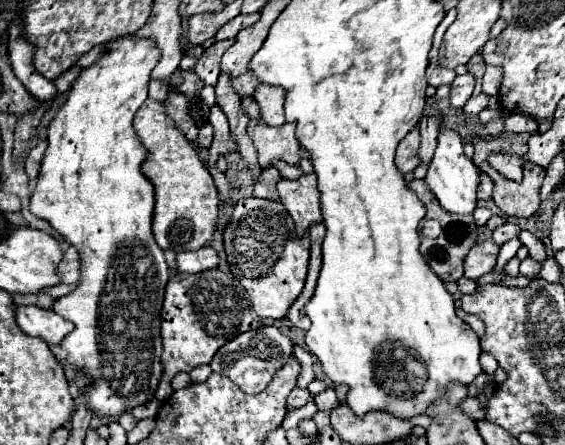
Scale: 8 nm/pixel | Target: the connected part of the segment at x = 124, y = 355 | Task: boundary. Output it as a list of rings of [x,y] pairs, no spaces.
[[[124,36],[124,38],[116,38],[112,42],[108,42],[108,52],[98,60],[94,62],[90,68],[82,70],[82,74],[76,78],[72,90],[70,90],[70,96],[66,100],[66,104],[58,110],[56,118],[52,120],[50,128],[48,128],[48,148],[44,152],[44,158],[42,158],[42,168],[40,168],[40,174],[38,174],[38,184],[32,192],[32,198],[30,198],[30,212],[36,214],[36,216],[42,216],[46,218],[52,228],[56,232],[60,232],[64,236],[64,240],[68,240],[80,254],[80,280],[78,280],[78,286],[68,294],[68,296],[62,296],[54,302],[54,312],[60,314],[62,318],[74,322],[74,330],[62,340],[62,350],[68,352],[66,354],[66,362],[70,366],[74,366],[74,370],[78,374],[84,374],[88,376],[92,382],[86,386],[84,390],[84,396],[88,400],[88,406],[92,412],[96,412],[98,416],[102,418],[116,418],[116,416],[122,416],[124,412],[130,412],[132,408],[136,406],[144,406],[148,402],[154,400],[154,392],[156,392],[156,386],[162,378],[162,360],[160,360],[160,354],[162,354],[162,340],[160,340],[160,310],[162,310],[162,300],[164,300],[164,286],[170,278],[170,272],[168,272],[168,266],[166,266],[166,260],[164,260],[164,252],[160,250],[160,246],[156,244],[154,240],[154,234],[152,234],[152,214],[154,214],[154,186],[152,182],[142,174],[142,164],[146,160],[146,148],[140,144],[134,128],[132,128],[132,118],[136,114],[136,110],[144,104],[144,100],[148,98],[148,82],[150,82],[150,72],[152,68],[156,66],[156,60],[160,60],[160,52],[154,50],[154,42],[148,42],[148,40],[134,40],[134,36]]]

